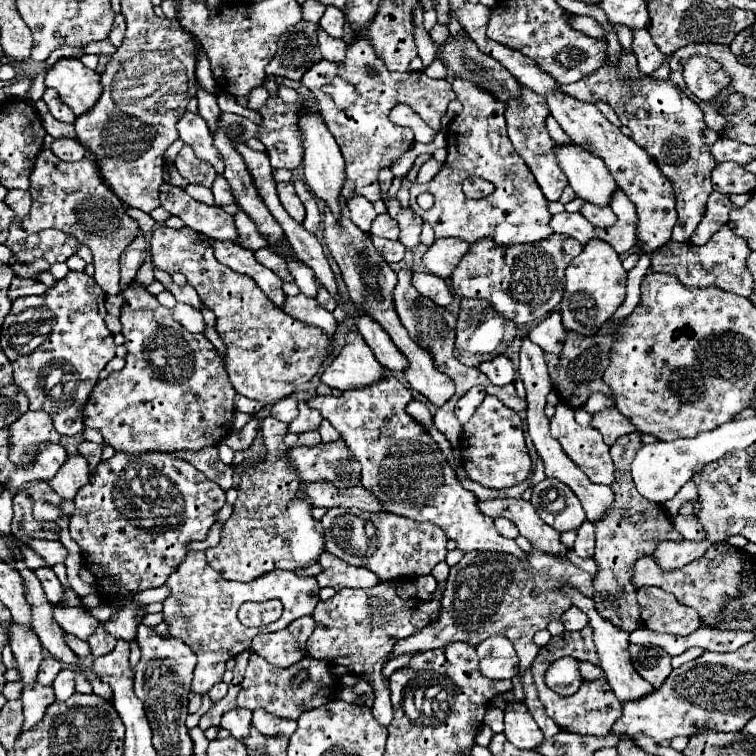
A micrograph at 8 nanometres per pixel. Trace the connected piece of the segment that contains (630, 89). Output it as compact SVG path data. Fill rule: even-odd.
M622 51L618 67L610 67L606 61L596 73L580 79L578 83L562 85L562 91L580 99L594 103L598 99L608 101L622 125L632 131L632 139L652 157L656 159L660 171L672 181L676 191L676 211L678 223L672 231L672 241L690 241L694 229L698 227L704 211L708 195L712 193L710 171L716 167L716 161L710 153L710 147L716 143L718 133L708 129L702 121L702 109L688 99L672 81L654 81L648 75L642 75L636 67L636 57L632 53ZM626 77L632 77L632 83L624 83Z

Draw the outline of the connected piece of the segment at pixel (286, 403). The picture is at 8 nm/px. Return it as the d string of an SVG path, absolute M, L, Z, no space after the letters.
M284 397L280 403L272 405L270 415L282 423L290 423L296 415L298 415L298 407L296 407L296 399L294 397Z

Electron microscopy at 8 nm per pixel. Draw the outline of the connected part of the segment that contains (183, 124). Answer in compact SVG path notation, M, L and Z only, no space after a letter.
M184 113L176 125L180 139L194 149L194 155L210 163L217 173L222 174L224 161L220 152L212 145L212 133L206 121L196 113Z

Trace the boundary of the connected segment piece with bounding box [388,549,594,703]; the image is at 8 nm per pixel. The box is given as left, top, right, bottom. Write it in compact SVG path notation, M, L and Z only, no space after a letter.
M532 549L528 559L522 563L512 555L506 553L484 553L484 551L470 551L464 553L462 561L450 567L450 575L446 579L446 587L442 591L442 609L438 619L414 633L414 637L406 637L400 645L394 645L394 653L388 659L398 655L412 655L416 651L428 651L436 647L444 647L452 641L464 641L472 647L480 645L484 639L502 635L508 637L518 653L520 671L512 679L514 689L510 695L514 701L524 701L524 683L522 677L530 669L534 657L538 655L540 647L532 641L534 633L546 629L550 621L560 619L560 615L570 607L568 597L562 597L556 587L558 585L574 585L584 595L594 595L592 577L572 565L566 557L550 557L548 553Z

